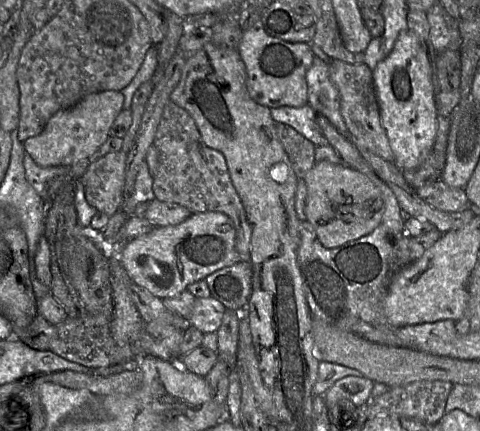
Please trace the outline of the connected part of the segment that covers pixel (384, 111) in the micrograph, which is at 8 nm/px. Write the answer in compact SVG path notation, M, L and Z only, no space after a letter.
M409 30L399 34L391 53L373 70L376 98L395 165L402 170L419 168L436 141L437 109L434 100L432 67L428 53Z

